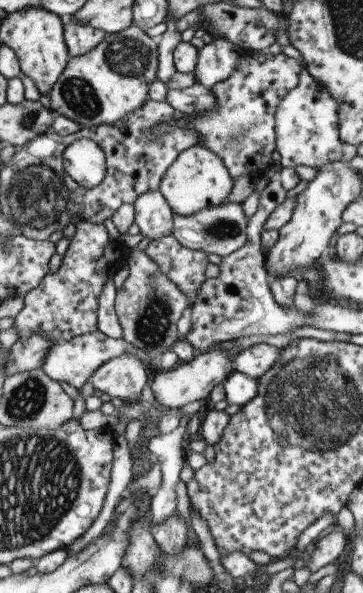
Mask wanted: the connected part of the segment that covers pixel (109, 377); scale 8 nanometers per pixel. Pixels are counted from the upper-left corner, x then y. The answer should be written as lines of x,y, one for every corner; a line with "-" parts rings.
123,356
112,359
104,363
99,369
96,369
96,372
90,377
89,382
91,382
95,390
101,394
107,394
111,398
120,398
122,402
128,404
142,403
150,408
150,404
140,401
140,395
142,395
146,384
150,383
152,373
153,370
145,364
142,364
137,358
133,356

